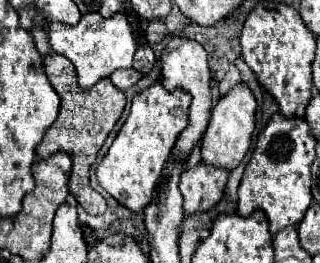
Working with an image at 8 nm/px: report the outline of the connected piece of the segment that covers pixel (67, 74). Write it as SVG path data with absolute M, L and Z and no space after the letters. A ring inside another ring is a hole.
M49 53L43 59L43 69L53 85L53 89L57 91L57 95L61 97L61 111L59 117L55 119L55 123L47 129L41 145L37 147L37 155L39 157L49 157L55 151L65 151L71 161L73 161L73 169L71 169L71 177L69 177L69 191L75 195L77 203L87 209L87 213L91 215L101 215L107 209L105 199L91 187L89 183L89 169L95 163L95 157L101 149L101 145L105 143L109 131L113 129L113 125L117 123L117 119L123 113L123 107L127 103L123 91L119 91L111 79L103 79L97 81L97 85L93 85L91 89L81 89L77 83L77 75L75 75L75 67L71 65L71 61L59 53Z

